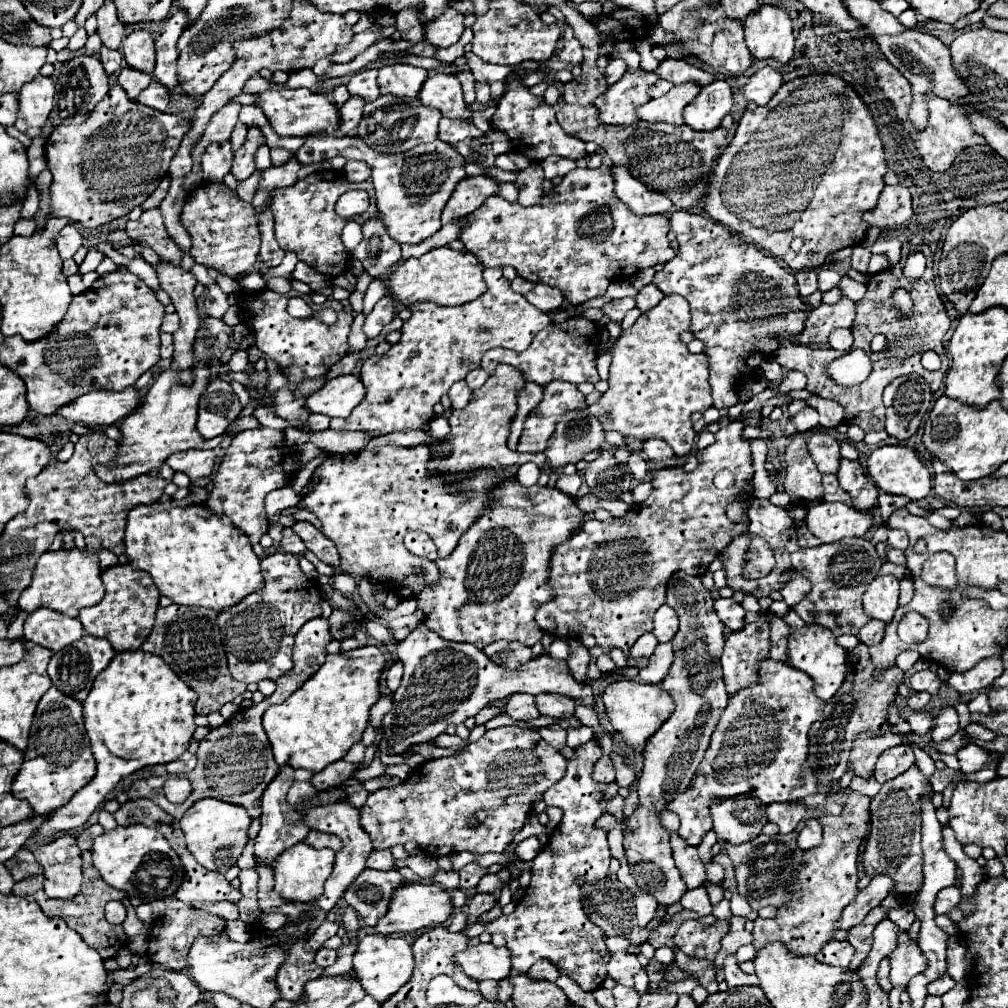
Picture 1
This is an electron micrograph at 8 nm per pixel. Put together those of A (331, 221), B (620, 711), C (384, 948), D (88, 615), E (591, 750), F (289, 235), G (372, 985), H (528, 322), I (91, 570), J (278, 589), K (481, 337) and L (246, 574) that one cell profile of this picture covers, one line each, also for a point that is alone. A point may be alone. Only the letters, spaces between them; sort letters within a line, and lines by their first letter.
A F
B
C G
D
E
H K
I
J
L

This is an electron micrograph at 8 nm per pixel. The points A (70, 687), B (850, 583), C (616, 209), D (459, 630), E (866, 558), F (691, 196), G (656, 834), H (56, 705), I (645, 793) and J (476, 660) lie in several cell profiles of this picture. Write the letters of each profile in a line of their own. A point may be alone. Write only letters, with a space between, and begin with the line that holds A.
A
B E
C
D
F
G I
H
J

